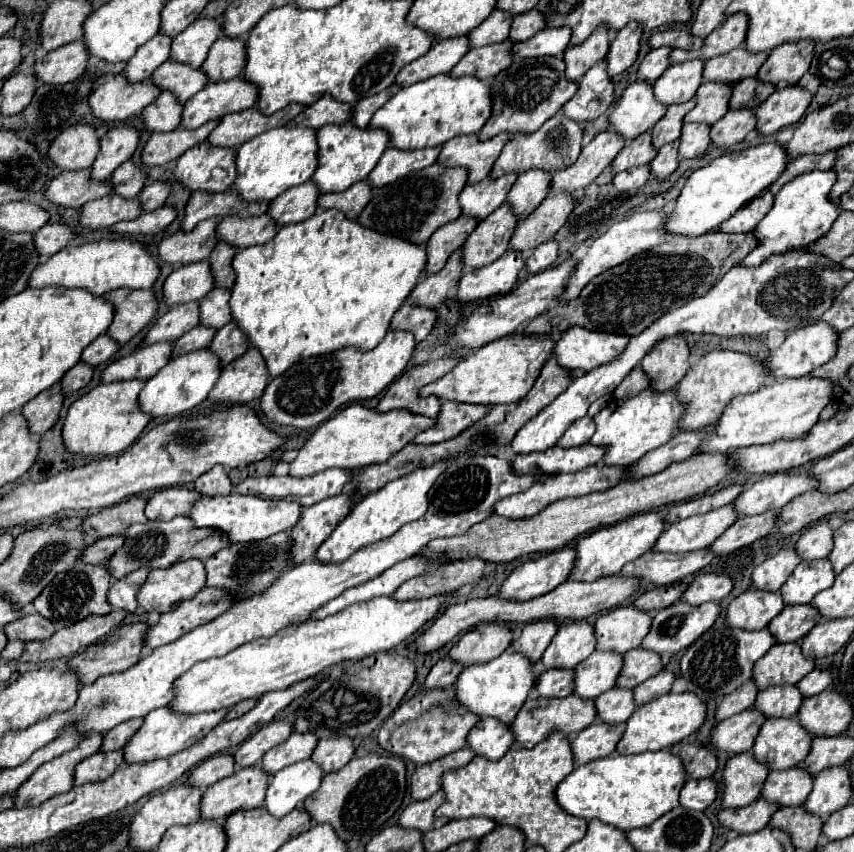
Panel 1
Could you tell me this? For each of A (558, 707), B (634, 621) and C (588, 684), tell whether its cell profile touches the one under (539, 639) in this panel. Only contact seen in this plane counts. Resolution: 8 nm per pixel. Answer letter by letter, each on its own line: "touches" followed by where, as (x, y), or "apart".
A: apart
B: apart
C: apart

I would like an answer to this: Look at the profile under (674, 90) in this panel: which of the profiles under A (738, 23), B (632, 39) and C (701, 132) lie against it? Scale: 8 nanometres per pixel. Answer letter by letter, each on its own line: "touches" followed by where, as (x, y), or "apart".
A: touches (688, 60)
B: apart
C: apart

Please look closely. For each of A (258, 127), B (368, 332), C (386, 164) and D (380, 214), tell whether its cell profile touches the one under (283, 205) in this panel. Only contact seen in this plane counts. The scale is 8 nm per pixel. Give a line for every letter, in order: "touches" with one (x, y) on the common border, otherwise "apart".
A: apart
B: touches (299, 221)
C: apart
D: apart

